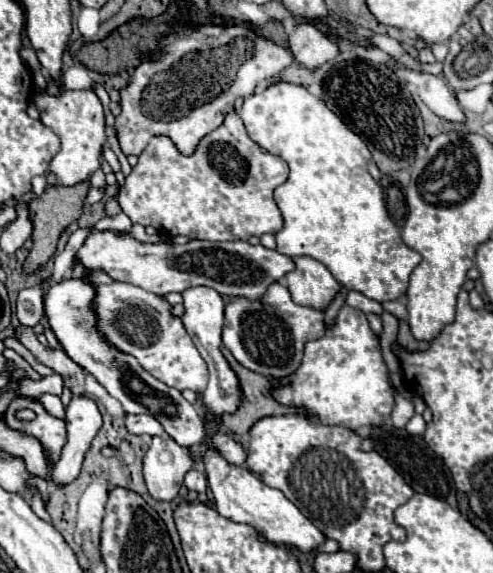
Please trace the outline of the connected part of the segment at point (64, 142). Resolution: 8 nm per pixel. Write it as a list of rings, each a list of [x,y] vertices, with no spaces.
[[[63,91],[59,97],[39,93],[35,97],[35,107],[41,113],[41,123],[61,139],[61,151],[53,157],[49,171],[55,173],[59,183],[65,187],[89,181],[91,175],[101,167],[101,151],[107,145],[105,113],[95,91]]]

